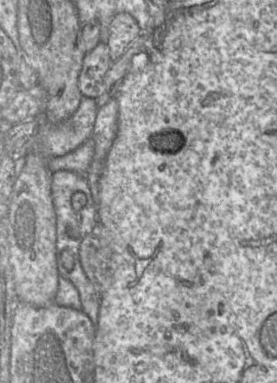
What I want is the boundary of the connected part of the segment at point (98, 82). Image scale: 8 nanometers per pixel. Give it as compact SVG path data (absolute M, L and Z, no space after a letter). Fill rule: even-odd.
M99 42L86 53L79 73L79 89L82 96L96 98L104 90L104 77L112 65L107 43Z

